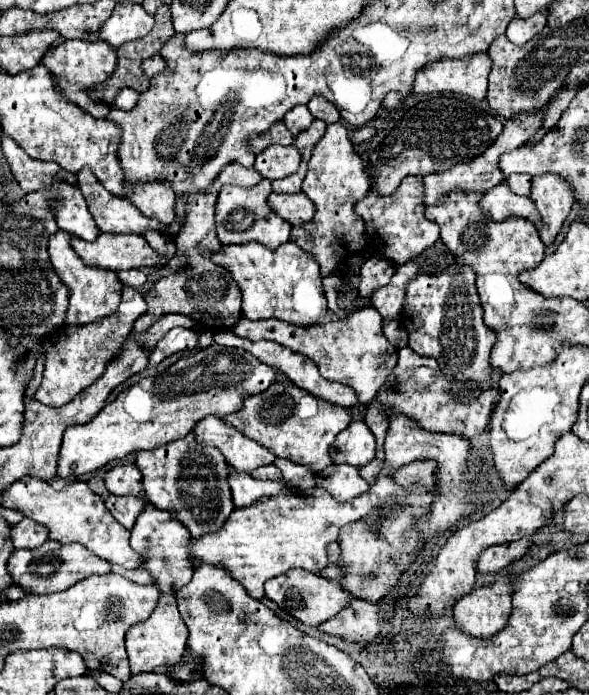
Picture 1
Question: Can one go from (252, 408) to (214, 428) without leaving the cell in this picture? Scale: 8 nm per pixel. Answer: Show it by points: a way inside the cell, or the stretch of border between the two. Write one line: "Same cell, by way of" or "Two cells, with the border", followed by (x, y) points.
Two cells, with the border (222, 418), (223, 423), (238, 429), (245, 437), (254, 439), (259, 445), (266, 447), (271, 453), (274, 453), (276, 458)

